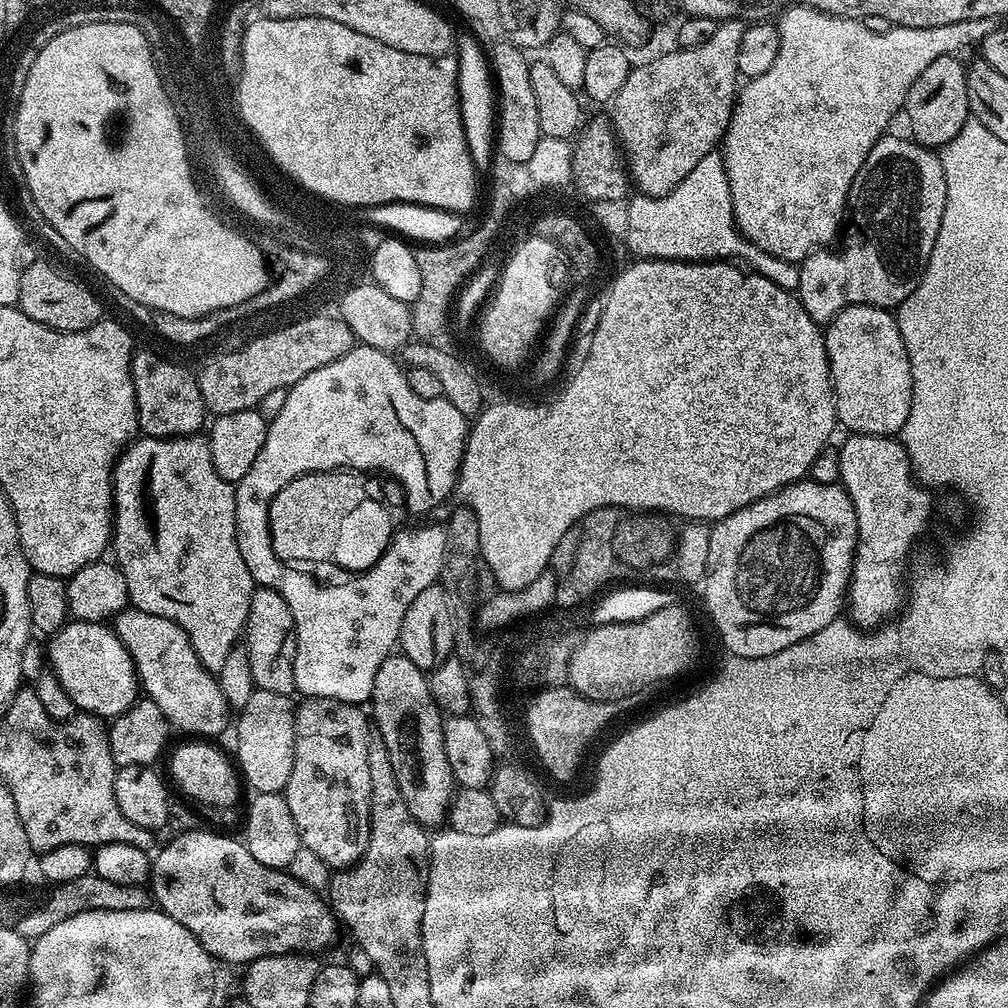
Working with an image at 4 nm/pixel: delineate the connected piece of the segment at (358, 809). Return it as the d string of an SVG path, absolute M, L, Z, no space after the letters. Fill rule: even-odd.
M317 696L299 702L301 704L296 708L294 766L282 795L286 806L290 806L294 826L298 826L301 845L318 854L329 869L347 870L360 861L362 854L366 854L366 846L370 842L370 720L365 709L355 704Z

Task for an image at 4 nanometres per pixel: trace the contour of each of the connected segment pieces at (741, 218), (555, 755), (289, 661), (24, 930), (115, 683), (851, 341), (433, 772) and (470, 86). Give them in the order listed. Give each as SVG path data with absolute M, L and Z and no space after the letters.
M803 2L797 3L795 6L789 6L779 13L778 27L780 30L780 45L778 46L778 58L774 58L774 66L770 66L770 70L766 70L766 74L758 74L751 77L747 81L748 84L739 89L738 99L736 102L736 108L732 111L732 121L728 123L728 131L724 133L722 141L722 155L724 159L725 172L729 178L730 194L733 200L733 217L736 220L736 227L739 228L740 233L745 236L750 242L754 242L754 246L758 246L762 250L766 250L766 254L774 254L774 258L782 258L783 260L791 260L793 262L799 262L804 260L812 252L817 250L824 250L829 247L828 244L836 236L836 231L840 228L840 223L844 220L844 212L846 216L846 209L848 208L848 195L850 194L850 186L854 182L854 178L858 174L858 170L862 166L862 162L866 162L866 154L870 154L870 150L874 147L881 136L885 135L889 131L888 123L896 116L896 111L905 107L908 99L908 91L910 86L914 86L914 78L918 78L918 74L922 74L922 70L926 70L926 66L930 66L930 62L934 62L934 58L942 58L949 54L959 53L959 48L968 48L971 46L979 46L982 42L982 38L986 38L986 34L990 34L997 28L998 24L996 20L990 18L970 18L966 22L950 22L950 26L930 26L929 28L901 28L899 26L893 26L890 30L886 30L886 34L873 34L870 30L866 30L866 26L861 24L861 21L851 20L845 16L831 16L825 12L819 12L817 8L808 8Z
M549 685L526 708L526 728L534 750L545 770L556 780L566 782L578 770L582 756L594 736L628 708L625 700L594 700L579 696L569 686Z
M258 586L252 591L250 614L248 615L248 621L244 623L242 644L248 650L250 674L254 674L257 689L261 692L291 697L296 692L296 683L294 682L294 654L296 653L294 614L290 614L290 606L282 592L276 588L274 590L274 588L272 586Z
M89 874L82 878L74 878L74 882L55 885L51 889L52 893L45 898L41 904L33 906L29 912L24 912L14 921L14 927L18 934L25 936L29 942L36 940L50 926L58 926L58 922L66 922L79 912L89 912L90 910L142 910L149 907L150 892L144 886L122 886L118 882L110 882L107 878L102 878L95 874Z
M72 620L57 630L55 636L51 637L50 644L52 644L52 649L49 650L48 656L52 659L51 671L55 672L58 682L62 682L62 690L66 690L66 694L70 694L77 709L97 718L105 718L104 716L115 718L136 703L138 699L136 667L126 646L122 646L115 631L107 623L95 624L85 620Z
M850 304L828 321L824 345L836 396L837 421L858 436L899 434L906 418L910 418L912 371L895 315L887 308Z
M393 654L382 662L382 666L378 666L378 674L374 674L370 716L374 721L375 731L386 746L386 754L390 754L390 766L394 770L394 778L398 778L398 790L402 790L402 798L406 798L410 814L414 814L414 818L423 824L425 829L439 829L447 821L448 808L452 805L454 795L452 771L450 762L446 762L444 749L445 717L430 694L428 676L418 666L414 666L408 656Z
M472 35L459 37L456 44L456 57L459 62L456 88L459 94L460 113L463 118L463 133L466 135L467 149L470 150L472 164L477 171L487 171L494 159L495 129L498 106L496 103L494 77L491 63L483 45Z

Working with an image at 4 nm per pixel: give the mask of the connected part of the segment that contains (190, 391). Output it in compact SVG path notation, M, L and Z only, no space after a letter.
M137 351L132 357L132 381L136 395L136 422L144 436L195 436L205 427L206 409L200 381L182 365L156 352Z

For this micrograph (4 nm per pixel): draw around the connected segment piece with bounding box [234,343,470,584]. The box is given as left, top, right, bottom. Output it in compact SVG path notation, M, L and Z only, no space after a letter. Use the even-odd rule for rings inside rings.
M357 343L355 348L351 348L342 358L338 358L334 362L330 362L330 366L318 366L318 370L310 370L310 374L306 374L306 378L299 380L297 384L293 384L291 388L288 389L286 394L286 406L282 406L281 412L274 417L273 420L268 421L268 433L266 434L266 442L262 444L262 451L258 454L258 458L254 458L254 466L250 466L250 471L246 473L246 478L242 478L234 486L236 489L236 537L238 538L238 550L242 550L242 562L246 562L246 570L250 570L253 580L260 584L270 584L274 581L274 576L288 576L292 572L293 565L291 563L279 560L274 554L272 549L272 543L270 542L270 530L268 529L268 507L270 502L274 498L274 494L278 494L278 490L282 490L282 486L286 486L291 480L297 480L300 476L306 476L313 472L335 472L337 470L345 470L344 468L357 468L360 472L389 472L398 483L404 487L404 492L408 495L408 504L416 512L428 512L431 508L436 508L448 495L453 495L454 489L456 487L456 477L460 475L460 459L464 456L464 442L468 438L468 430L470 427L469 421L460 413L458 410L454 410L454 406L443 398L418 398L418 394L414 394L414 390L410 390L410 382L408 381L407 375L402 371L401 365L398 363L396 365L397 357L395 355L383 352L377 348L371 348L365 344Z

